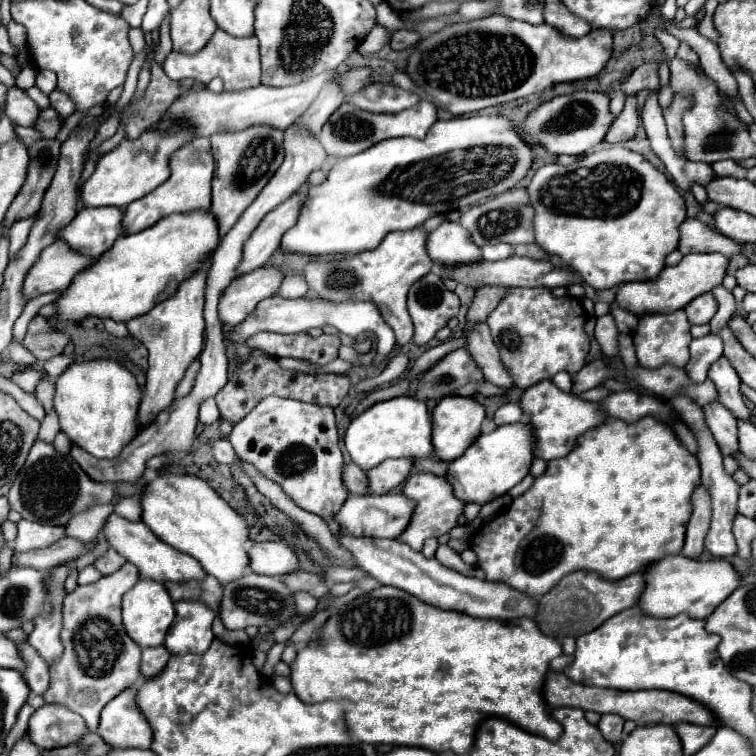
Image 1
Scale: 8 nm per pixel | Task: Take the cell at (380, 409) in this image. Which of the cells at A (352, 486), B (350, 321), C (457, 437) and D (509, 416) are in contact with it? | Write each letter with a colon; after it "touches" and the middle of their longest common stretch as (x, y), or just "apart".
A: touches (358, 466)
B: apart
C: touches (431, 434)
D: apart

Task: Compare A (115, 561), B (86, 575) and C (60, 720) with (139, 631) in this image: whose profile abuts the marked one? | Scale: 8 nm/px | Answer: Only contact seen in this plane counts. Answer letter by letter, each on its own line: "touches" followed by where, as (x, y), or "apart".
A: apart
B: apart
C: apart

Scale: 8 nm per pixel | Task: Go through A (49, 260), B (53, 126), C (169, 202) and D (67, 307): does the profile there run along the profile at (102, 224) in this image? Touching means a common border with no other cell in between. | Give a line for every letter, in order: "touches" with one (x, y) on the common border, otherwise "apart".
A: touches (75, 250)
B: apart
C: touches (121, 220)
D: touches (111, 246)

